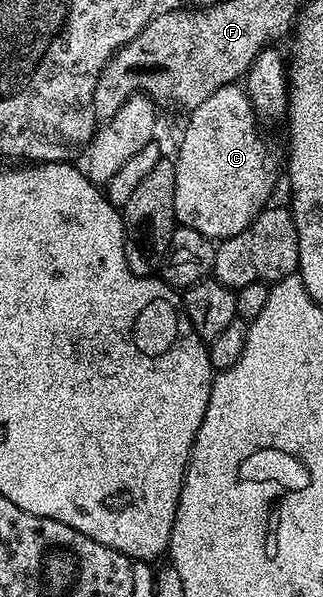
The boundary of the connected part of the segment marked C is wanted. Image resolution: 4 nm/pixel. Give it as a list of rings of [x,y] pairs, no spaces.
[[[241,84],[220,87],[189,117],[174,161],[175,222],[211,239],[240,235],[271,204],[278,173],[280,177],[280,161],[262,138],[259,119]]]

